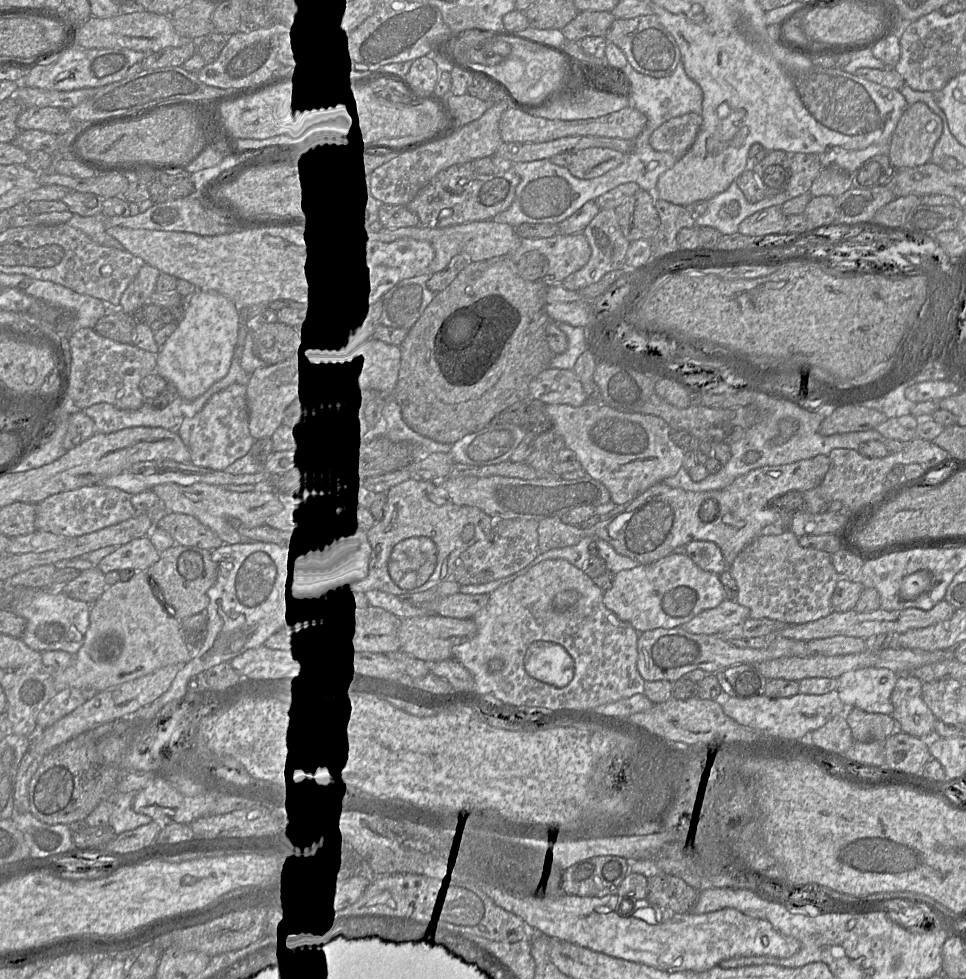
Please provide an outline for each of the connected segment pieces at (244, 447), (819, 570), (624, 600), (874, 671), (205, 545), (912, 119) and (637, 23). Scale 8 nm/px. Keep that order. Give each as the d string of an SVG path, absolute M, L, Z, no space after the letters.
M235 383L215 393L200 412L184 418L178 434L191 454L191 462L196 466L224 471L244 457L256 441L249 431L246 385Z
M790 530L775 536L758 535L739 552L728 570L737 584L735 601L749 609L752 619L767 618L797 625L816 621L832 612L831 598L839 575L833 567L831 554L802 547Z
M685 553L670 554L656 562L619 571L614 574L612 587L603 593L606 608L638 633L681 626L725 599L719 575L702 570Z
M861 668L846 672L837 678L841 702L848 708L868 713L891 715L894 711L891 694L898 675L886 668Z
M167 511L156 521L155 527L170 534L178 545L213 551L224 544L214 531L187 514Z
M926 104L909 105L890 139L888 157L892 166L914 168L930 162L942 130L941 118Z
M655 14L632 19L616 19L609 28L605 39L618 46L637 72L654 78L671 75L682 61L680 49L668 30Z

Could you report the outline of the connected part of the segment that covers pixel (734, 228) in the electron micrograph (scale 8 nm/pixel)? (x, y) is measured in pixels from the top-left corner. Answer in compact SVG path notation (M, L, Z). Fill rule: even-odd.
M734 180L725 191L707 200L706 211L695 216L695 223L698 226L714 227L721 234L732 234L738 232L740 223L748 216L774 205L782 205L789 199L791 197L785 191L751 203Z

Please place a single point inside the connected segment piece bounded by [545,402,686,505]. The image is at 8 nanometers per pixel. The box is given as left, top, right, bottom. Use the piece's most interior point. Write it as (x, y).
(628, 452)

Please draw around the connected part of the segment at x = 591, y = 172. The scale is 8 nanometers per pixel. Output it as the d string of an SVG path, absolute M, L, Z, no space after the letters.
M593 147L571 154L567 168L572 176L579 179L591 179L601 176L619 166L624 154L607 148Z

